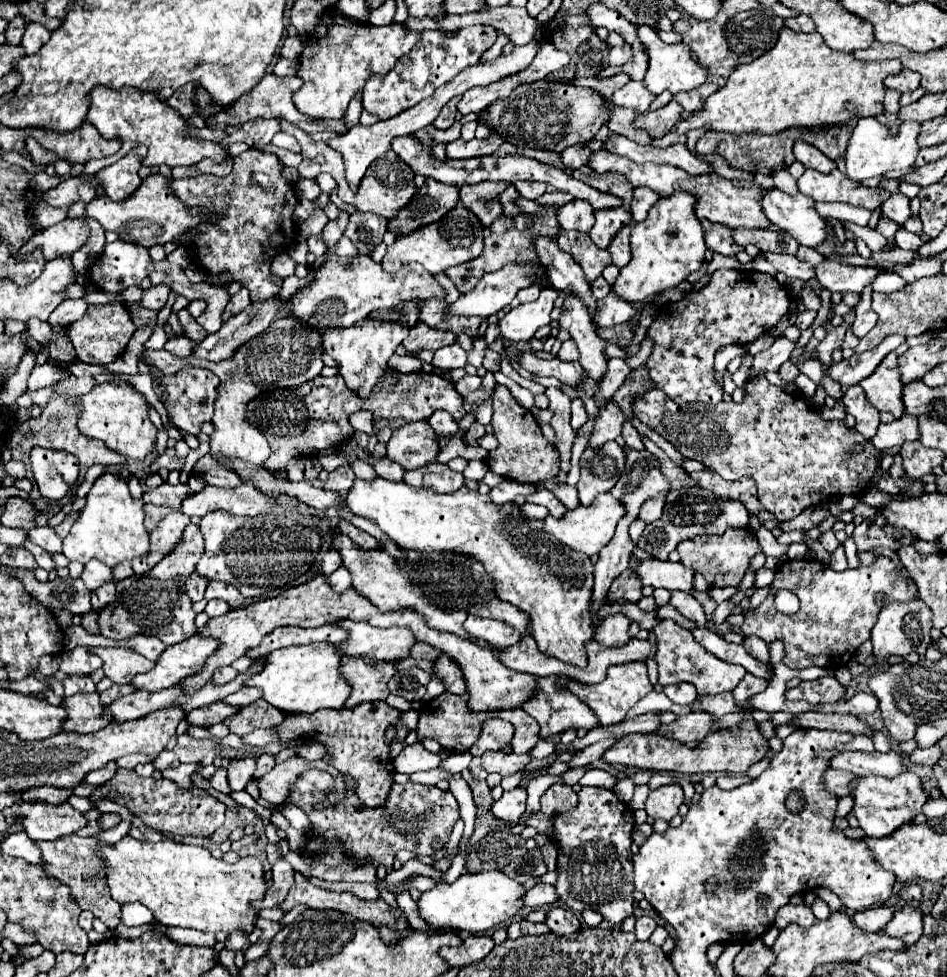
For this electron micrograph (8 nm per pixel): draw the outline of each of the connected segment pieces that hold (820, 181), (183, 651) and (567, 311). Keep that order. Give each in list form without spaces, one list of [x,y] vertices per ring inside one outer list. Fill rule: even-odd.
[[[806,169],[804,175],[798,179],[800,193],[812,197],[814,201],[836,201],[836,203],[848,203],[856,207],[864,207],[874,211],[880,207],[890,193],[880,187],[864,187],[858,181],[852,181],[838,169],[824,175],[814,169]]]
[[[194,635],[186,639],[186,643],[176,643],[174,647],[168,647],[156,661],[156,667],[152,671],[136,675],[134,683],[138,685],[138,689],[150,693],[172,687],[188,679],[190,675],[196,675],[218,647],[218,639]]]
[[[572,295],[566,297],[564,313],[560,317],[560,327],[572,335],[580,351],[580,365],[586,369],[588,377],[598,383],[598,379],[602,379],[608,367],[608,357],[604,355],[606,343],[596,335],[594,331],[596,325],[592,323],[588,309],[582,305],[580,299]]]

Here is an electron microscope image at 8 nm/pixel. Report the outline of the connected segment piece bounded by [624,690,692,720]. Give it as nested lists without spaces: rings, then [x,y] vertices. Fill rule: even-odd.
[[[653,690],[629,710],[624,720],[632,719],[648,712],[659,711],[671,711],[676,715],[684,715],[684,713],[690,713],[692,707],[690,705],[676,705],[663,692],[658,693]]]

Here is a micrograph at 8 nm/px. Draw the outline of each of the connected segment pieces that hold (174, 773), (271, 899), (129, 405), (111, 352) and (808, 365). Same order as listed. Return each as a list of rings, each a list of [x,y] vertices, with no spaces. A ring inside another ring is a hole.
[[[183,763],[177,768],[170,767],[170,769],[164,769],[162,775],[168,777],[168,779],[172,779],[172,781],[176,781],[176,783],[182,785],[182,787],[192,787],[192,781],[190,781],[191,774],[197,771],[197,769],[196,763]]]
[[[282,859],[276,861],[272,865],[272,883],[270,883],[272,887],[268,889],[268,893],[266,893],[266,897],[262,901],[254,903],[254,907],[256,909],[264,909],[264,907],[280,905],[286,899],[288,889],[292,887],[292,883],[294,883],[294,869]]]
[[[106,381],[96,385],[90,393],[82,395],[82,415],[78,419],[80,433],[100,439],[108,449],[122,453],[126,459],[142,461],[154,447],[156,427],[148,419],[148,407],[140,393],[122,381]]]
[[[110,303],[110,305],[88,305],[84,317],[68,325],[66,335],[68,335],[70,343],[74,345],[78,361],[112,363],[123,354],[134,329],[136,327],[134,327],[128,311],[124,307],[116,307],[116,303]]]
[[[812,359],[800,361],[800,363],[796,363],[796,367],[800,367],[804,371],[804,375],[808,375],[816,385],[822,383],[822,371],[824,371],[824,367],[818,361],[812,361]]]

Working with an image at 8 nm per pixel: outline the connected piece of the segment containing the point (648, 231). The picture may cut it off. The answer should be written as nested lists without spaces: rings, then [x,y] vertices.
[[[676,191],[670,197],[658,199],[656,205],[650,209],[648,217],[632,227],[632,237],[630,237],[632,259],[624,269],[620,269],[616,285],[612,287],[618,293],[618,297],[630,303],[644,301],[650,295],[676,287],[690,273],[702,267],[706,243],[700,221],[694,215],[694,205],[696,205],[694,195],[686,191]]]

